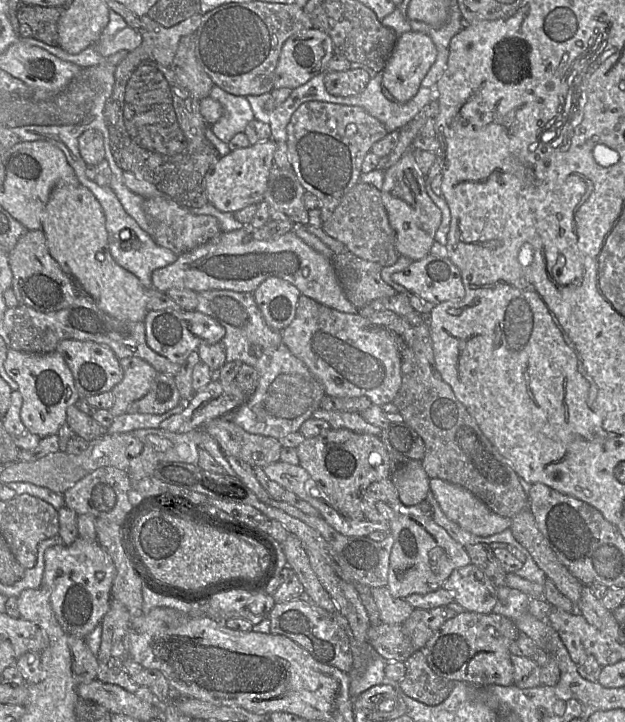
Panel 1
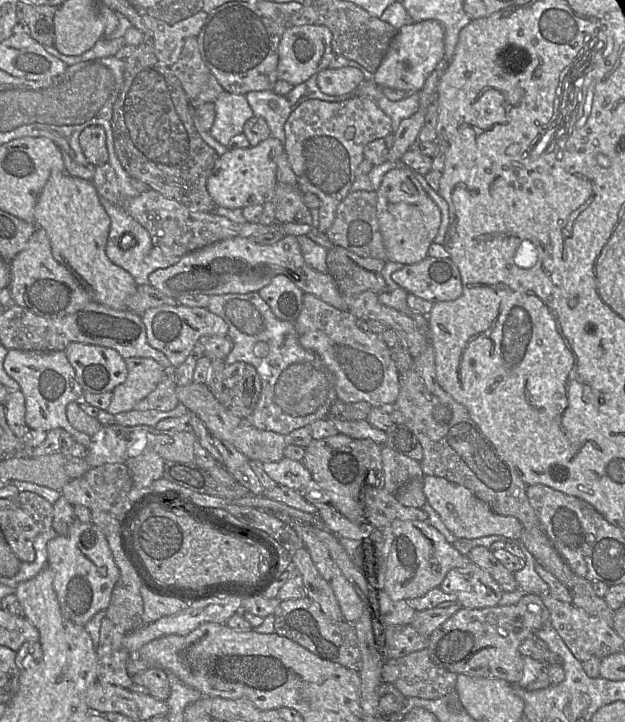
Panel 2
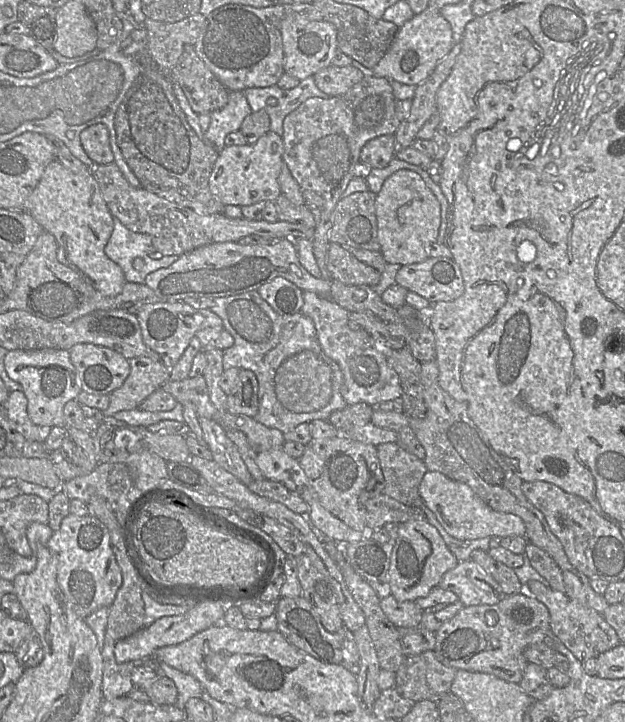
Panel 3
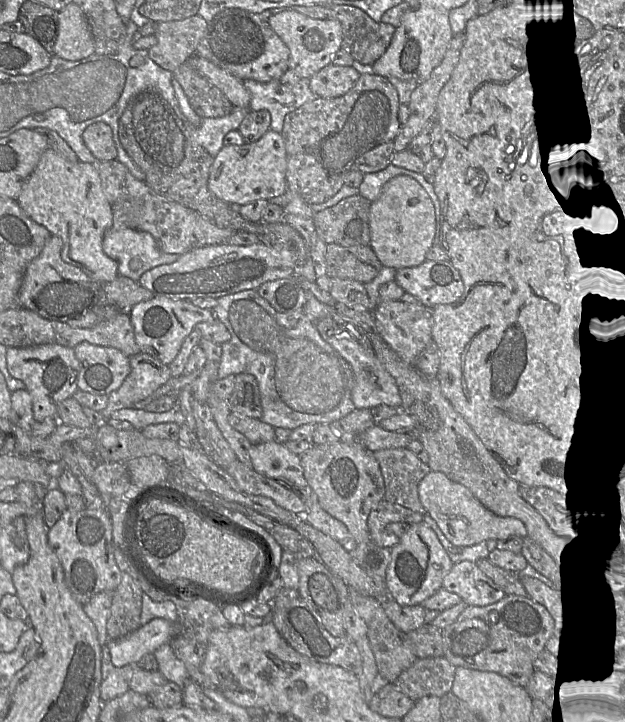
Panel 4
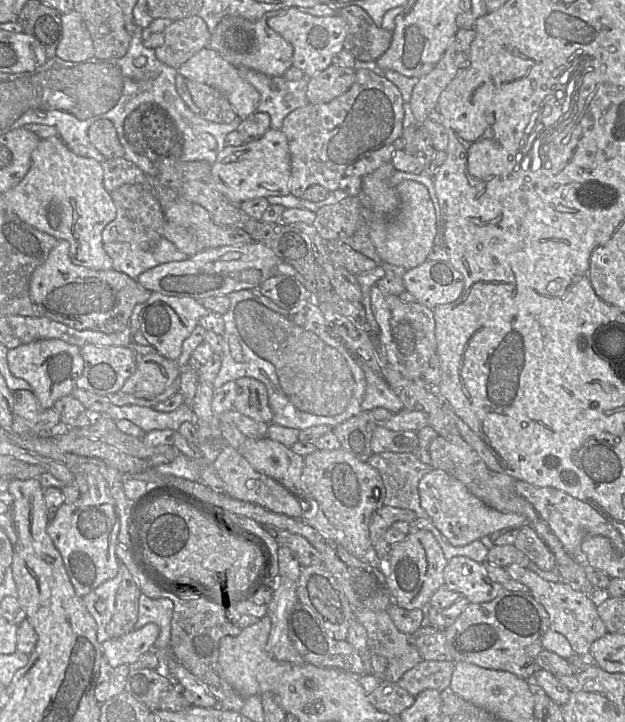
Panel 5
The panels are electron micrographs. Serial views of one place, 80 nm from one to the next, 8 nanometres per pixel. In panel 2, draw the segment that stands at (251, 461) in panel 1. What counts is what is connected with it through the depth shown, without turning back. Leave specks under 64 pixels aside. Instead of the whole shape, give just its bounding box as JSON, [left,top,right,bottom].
[176,382,286,463]

